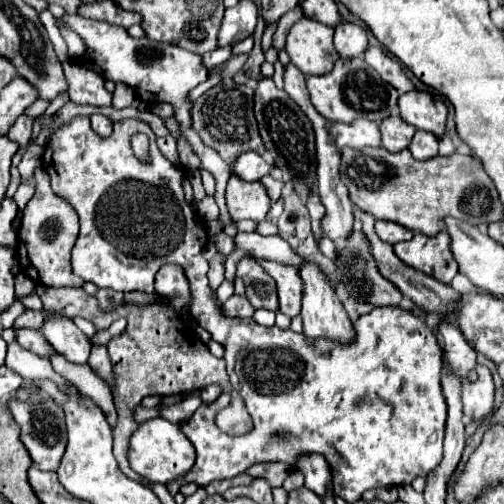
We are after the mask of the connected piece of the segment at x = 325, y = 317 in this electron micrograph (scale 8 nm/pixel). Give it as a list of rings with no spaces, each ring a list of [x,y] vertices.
[[[303,260],[301,268],[299,268],[299,274],[301,274],[301,280],[303,280],[303,308],[301,308],[303,334],[309,340],[331,338],[335,342],[349,342],[353,338],[353,324],[351,324],[343,304],[339,302],[335,290],[331,288],[329,280],[321,272],[321,268],[315,262]]]

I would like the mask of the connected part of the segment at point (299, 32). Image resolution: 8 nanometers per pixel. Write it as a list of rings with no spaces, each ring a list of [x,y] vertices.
[[[301,18],[287,36],[287,54],[303,74],[327,74],[335,58],[333,28],[311,18]]]

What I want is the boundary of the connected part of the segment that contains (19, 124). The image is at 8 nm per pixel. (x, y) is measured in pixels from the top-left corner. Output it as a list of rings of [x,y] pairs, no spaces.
[[[21,116],[21,118],[17,118],[15,126],[9,130],[7,138],[11,142],[17,142],[19,144],[19,150],[25,150],[29,146],[31,132],[33,132],[33,120],[27,118],[27,116]]]

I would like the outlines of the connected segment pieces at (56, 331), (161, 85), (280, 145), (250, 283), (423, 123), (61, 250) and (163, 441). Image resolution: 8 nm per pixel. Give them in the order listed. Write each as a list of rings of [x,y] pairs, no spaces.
[[[49,312],[41,332],[51,342],[55,352],[61,354],[67,362],[87,364],[91,354],[91,340],[67,316]]]
[[[66,13],[60,20],[57,21],[59,29],[69,28],[73,32],[79,32],[83,44],[85,44],[85,55],[90,60],[93,60],[94,67],[88,67],[90,70],[101,74],[103,80],[113,80],[127,84],[129,88],[133,88],[137,94],[149,92],[153,96],[157,96],[157,102],[169,102],[175,108],[185,108],[185,130],[181,130],[181,134],[189,140],[189,144],[195,148],[197,156],[201,158],[201,168],[209,170],[215,180],[217,180],[217,194],[215,200],[219,204],[219,220],[223,224],[229,224],[229,214],[225,208],[225,186],[229,180],[229,170],[227,162],[223,162],[223,158],[219,158],[219,154],[215,154],[215,150],[203,146],[203,142],[199,142],[199,136],[195,134],[195,130],[191,130],[191,102],[187,100],[187,94],[201,84],[207,78],[207,68],[201,64],[201,56],[187,52],[175,44],[165,44],[163,50],[163,42],[151,42],[149,38],[131,38],[127,34],[125,28],[109,24],[105,21],[94,21],[79,14]]]
[[[261,78],[255,90],[255,118],[259,124],[259,134],[267,152],[271,152],[275,166],[281,168],[283,178],[293,178],[295,192],[299,196],[309,194],[315,186],[317,176],[317,158],[315,158],[315,132],[307,116],[291,102],[291,96],[285,90],[279,90],[271,78]]]
[[[241,258],[237,262],[237,276],[245,284],[245,294],[247,300],[255,308],[265,308],[265,310],[277,310],[277,288],[275,282],[265,270],[251,258]]]
[[[407,92],[399,96],[399,108],[401,108],[401,118],[415,126],[415,130],[427,130],[433,132],[437,138],[445,136],[445,122],[449,108],[445,102],[435,100],[427,92]]]
[[[43,168],[35,170],[35,196],[29,200],[23,212],[23,238],[17,242],[17,262],[23,272],[37,284],[65,288],[65,286],[83,286],[83,278],[71,272],[71,248],[79,232],[79,218],[63,198],[55,198],[51,190],[50,177]]]
[[[151,418],[151,420],[139,424],[135,434],[131,434],[127,458],[129,458],[131,468],[135,472],[139,472],[141,476],[149,478],[151,482],[167,484],[169,480],[179,478],[187,470],[191,470],[191,466],[195,464],[195,448],[185,438],[185,434],[181,432],[179,426],[167,422],[165,418]]]

